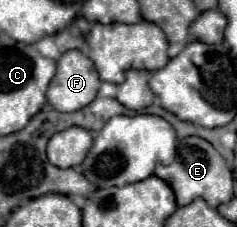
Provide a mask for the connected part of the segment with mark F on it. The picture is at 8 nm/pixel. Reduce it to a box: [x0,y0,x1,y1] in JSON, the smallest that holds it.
[47,50,101,112]

